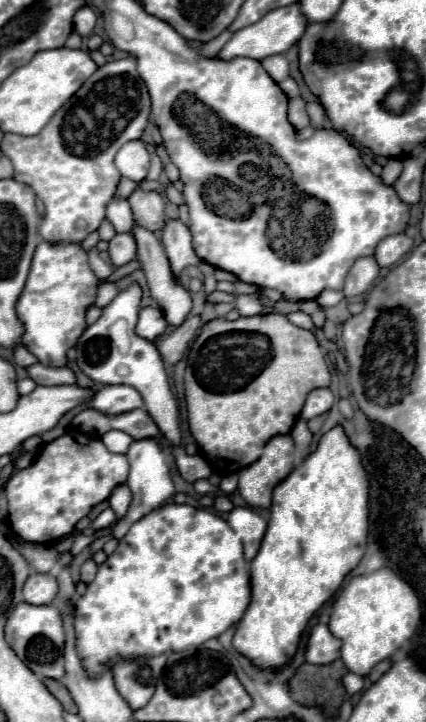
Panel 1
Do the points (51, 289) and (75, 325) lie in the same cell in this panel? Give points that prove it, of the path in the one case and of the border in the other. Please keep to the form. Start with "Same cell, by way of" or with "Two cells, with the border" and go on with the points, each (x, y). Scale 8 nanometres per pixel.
Same cell, by way of (62, 308)

